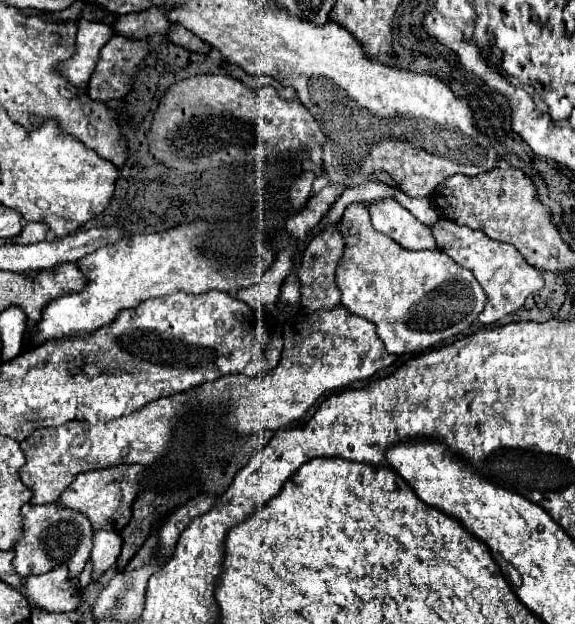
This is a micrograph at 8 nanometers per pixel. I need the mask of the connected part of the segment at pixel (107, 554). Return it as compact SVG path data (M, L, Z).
M97 531L93 535L93 551L91 551L91 565L93 565L93 581L99 581L107 569L111 569L121 553L121 537L115 531Z

